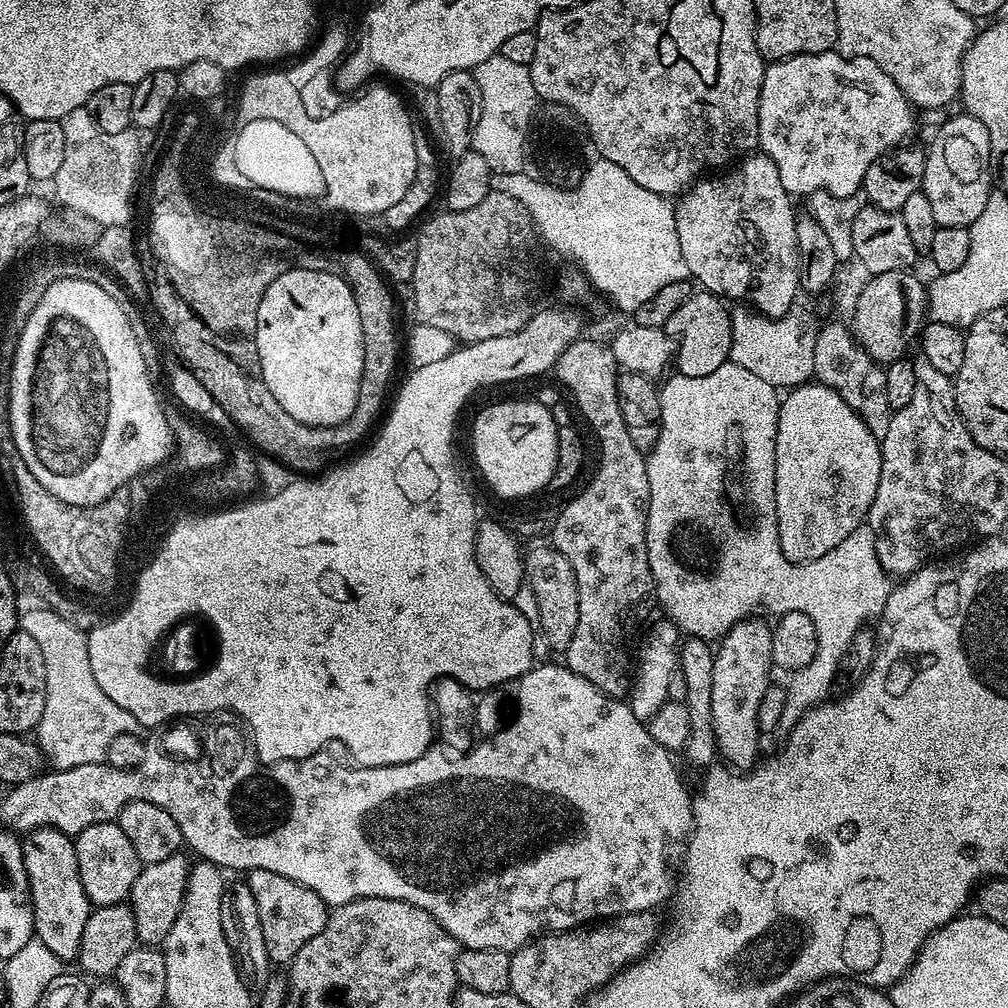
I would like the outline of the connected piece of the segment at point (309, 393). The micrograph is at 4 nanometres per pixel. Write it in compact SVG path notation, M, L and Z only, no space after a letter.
M285 267L258 302L254 345L268 391L290 418L309 428L348 423L360 393L363 336L352 285L343 275Z

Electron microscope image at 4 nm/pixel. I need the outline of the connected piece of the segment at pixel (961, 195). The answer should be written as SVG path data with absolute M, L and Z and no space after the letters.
M967 114L952 116L936 132L932 145L927 145L924 154L924 186L926 198L930 198L930 206L934 210L934 218L939 227L958 226L968 228L982 214L982 209L994 191L994 173L990 167L992 162L992 143L990 134L978 118Z

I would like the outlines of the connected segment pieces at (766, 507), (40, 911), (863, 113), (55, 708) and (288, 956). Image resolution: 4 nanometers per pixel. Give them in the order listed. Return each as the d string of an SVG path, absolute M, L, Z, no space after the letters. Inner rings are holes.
M731 362L718 366L718 370L710 374L702 374L702 378L672 374L664 382L665 384L662 384L660 388L658 442L646 456L648 485L651 492L648 499L646 550L652 580L656 584L656 599L659 607L664 607L663 615L671 620L681 633L707 642L716 642L739 620L749 619L755 613L752 612L755 608L765 608L766 611L773 612L773 617L776 618L791 612L801 612L806 614L806 618L810 618L810 622L814 622L814 630L818 636L816 653L820 656L820 668L824 668L824 672L833 672L832 668L839 672L842 658L847 654L850 642L854 642L854 634L858 634L860 628L879 617L894 587L893 581L876 557L876 539L871 528L861 526L856 529L854 537L856 552L837 550L830 554L822 554L822 558L805 564L790 562L786 554L782 554L782 546L778 538L778 518L774 502L774 470L776 468L770 468L770 458L776 458L776 431L780 417L781 393L774 386L770 386L770 382L754 375L751 370L745 370L742 366ZM732 430L740 430L744 434L742 444L745 449L744 455L747 457L748 477L753 482L753 486L749 489L749 497L755 501L758 513L758 521L747 523L746 526L748 530L748 596L740 592L736 600L732 600L731 588L734 528L727 520L725 500L714 499L721 493L721 479L726 478L724 452L732 446L732 444L722 444L722 438ZM685 520L697 521L720 540L723 555L712 564L713 573L709 577L693 575L692 572L688 572L688 569L680 568L675 557L667 551L667 540L672 530L680 524L680 521Z
M35 828L33 832L23 837L22 858L28 879L28 899L32 901L32 931L35 939L40 940L42 946L47 946L62 962L75 961L82 942L82 932L94 909L92 903L86 898L86 890L82 890L75 839L65 832L59 832L56 828Z
M836 50L791 56L785 60L773 60L765 67L762 78L762 94L758 98L758 138L760 139L758 148L763 155L770 157L774 166L778 168L778 178L782 178L782 186L787 190L789 196L810 198L815 192L829 192L832 196L846 198L857 195L863 189L866 170L870 170L870 166L875 160L882 159L887 152L899 149L907 141L904 139L916 128L915 114L917 115L914 105L908 101L906 94L902 94L902 90L896 85L894 78L890 78L890 74L886 74L882 70L882 66L878 66L878 62L874 62L870 58L865 56L849 58L841 56Z
M51 610L21 615L18 628L38 642L42 662L46 662L46 706L34 729L34 739L45 761L53 769L105 763L114 738L123 732L136 732L140 723L134 714L122 710L118 702L110 702L110 698L102 694L102 686L98 686L94 670L90 670L86 633Z
M254 870L247 873L246 882L250 886L250 894L254 894L254 902L258 902L258 918L262 918L262 934L266 938L266 954L276 966L291 964L293 956L322 926L326 926L330 908L314 890L294 882L290 878L282 878L282 874L270 874L270 870Z

